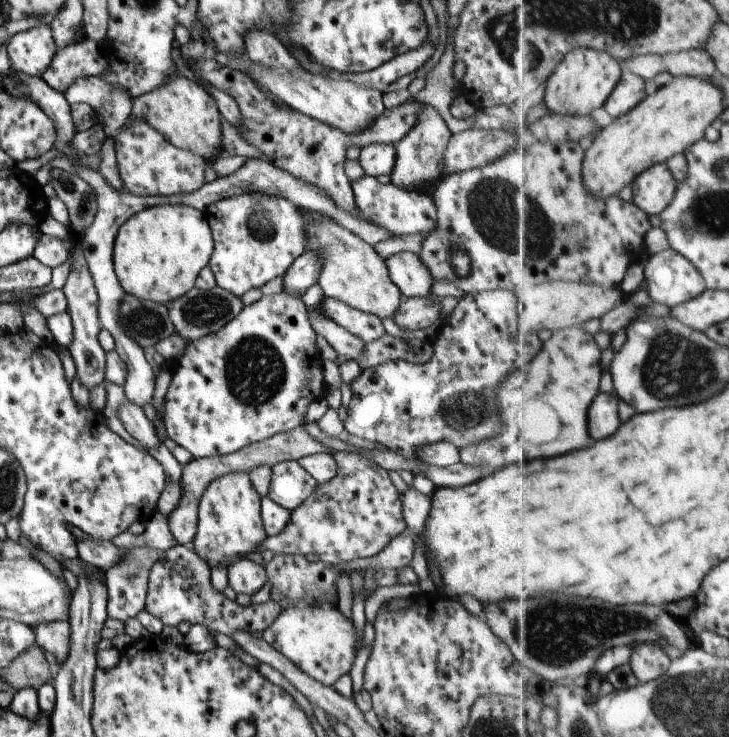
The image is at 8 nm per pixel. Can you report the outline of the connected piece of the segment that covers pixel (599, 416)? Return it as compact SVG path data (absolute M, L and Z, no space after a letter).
M599 392L590 406L590 432L596 440L608 438L612 434L616 434L622 426L622 418L620 418L620 400L621 397L616 392L614 394L606 394Z

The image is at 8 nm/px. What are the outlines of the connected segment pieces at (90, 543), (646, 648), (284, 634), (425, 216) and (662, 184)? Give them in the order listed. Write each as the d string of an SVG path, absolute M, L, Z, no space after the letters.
M76 539L76 545L78 558L104 572L114 566L125 551L114 546L111 541Z
M640 643L634 646L631 666L641 683L664 676L673 667L673 661L658 643Z
M330 604L304 606L298 605L295 607L280 609L278 618L263 630L263 639L280 654L283 654L292 664L295 664L306 676L321 682L324 686L332 687L338 678L342 678L345 674L349 674L356 652L362 644L362 639L357 645L357 633L352 618L347 618Z
M366 175L360 181L352 181L353 196L357 208L372 224L394 235L424 234L430 237L437 228L437 209L431 193L424 190L402 189L393 183L380 184L377 178Z
M667 163L657 164L647 170L632 186L636 192L636 204L648 214L666 212L680 190L681 183Z

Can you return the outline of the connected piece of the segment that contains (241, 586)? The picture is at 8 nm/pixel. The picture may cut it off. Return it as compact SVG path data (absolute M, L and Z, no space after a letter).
M242 558L228 566L228 585L236 593L254 595L266 582L267 573L264 567L252 560Z

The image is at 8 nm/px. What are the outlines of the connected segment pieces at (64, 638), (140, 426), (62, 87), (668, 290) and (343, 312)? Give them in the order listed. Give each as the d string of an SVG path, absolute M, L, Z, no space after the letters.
M56 620L50 624L38 624L32 626L35 636L35 644L42 650L52 652L58 666L66 660L70 654L70 625L66 620Z
M127 399L118 408L118 418L128 434L132 435L142 445L153 448L158 444L156 428L146 418L143 409Z
M82 39L80 44L69 44L58 49L50 66L41 76L48 86L64 94L75 80L82 77L102 76L108 72L109 59L101 53L98 42Z
M671 248L650 255L645 266L643 287L649 290L650 296L656 300L656 303L675 307L702 296L708 290L708 282L706 276L698 270L698 266L692 260L688 260L684 254Z
M324 296L324 300L317 306L322 308L327 318L332 318L336 324L349 331L362 343L376 341L386 334L382 320L341 301Z

